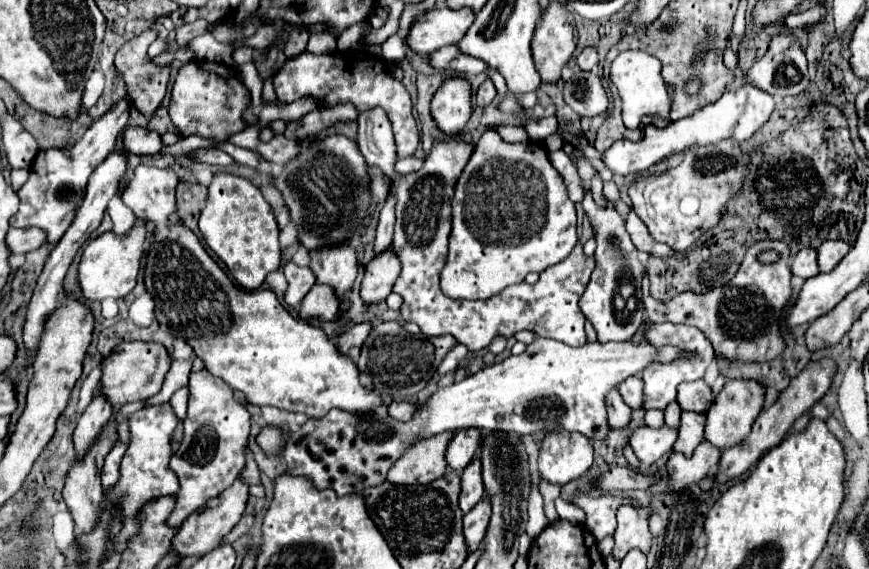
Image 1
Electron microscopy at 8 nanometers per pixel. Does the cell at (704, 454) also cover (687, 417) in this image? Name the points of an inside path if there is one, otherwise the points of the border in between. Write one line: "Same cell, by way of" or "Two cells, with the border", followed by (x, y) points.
Two cells, with the border (673, 451), (681, 452), (685, 455), (692, 455), (692, 452), (694, 452), (694, 450), (703, 441), (705, 441)

